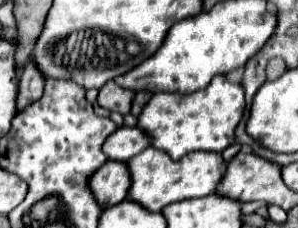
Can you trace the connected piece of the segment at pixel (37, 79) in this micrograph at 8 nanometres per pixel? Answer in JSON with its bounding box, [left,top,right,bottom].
[16,63,44,111]

